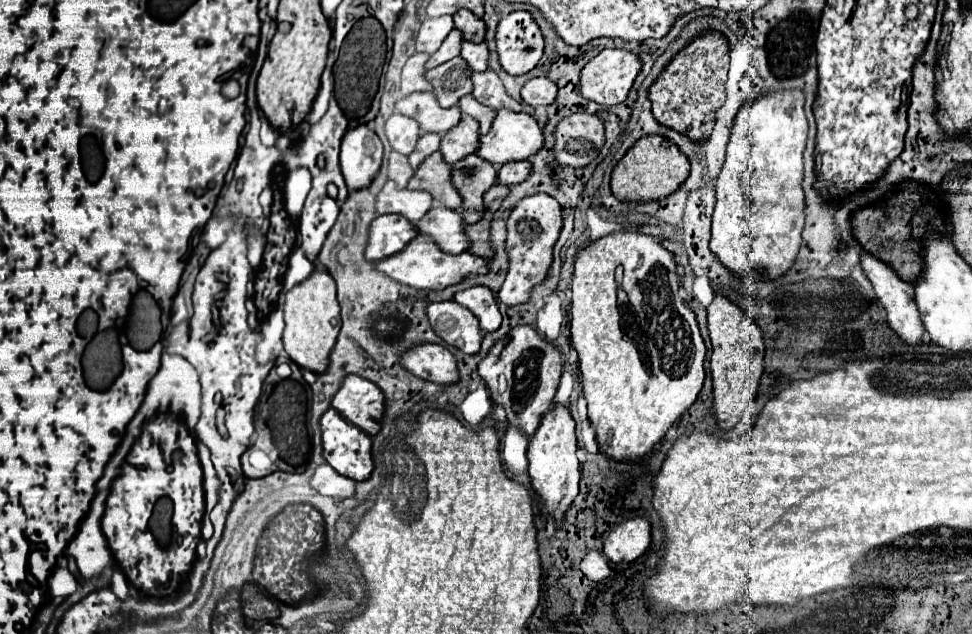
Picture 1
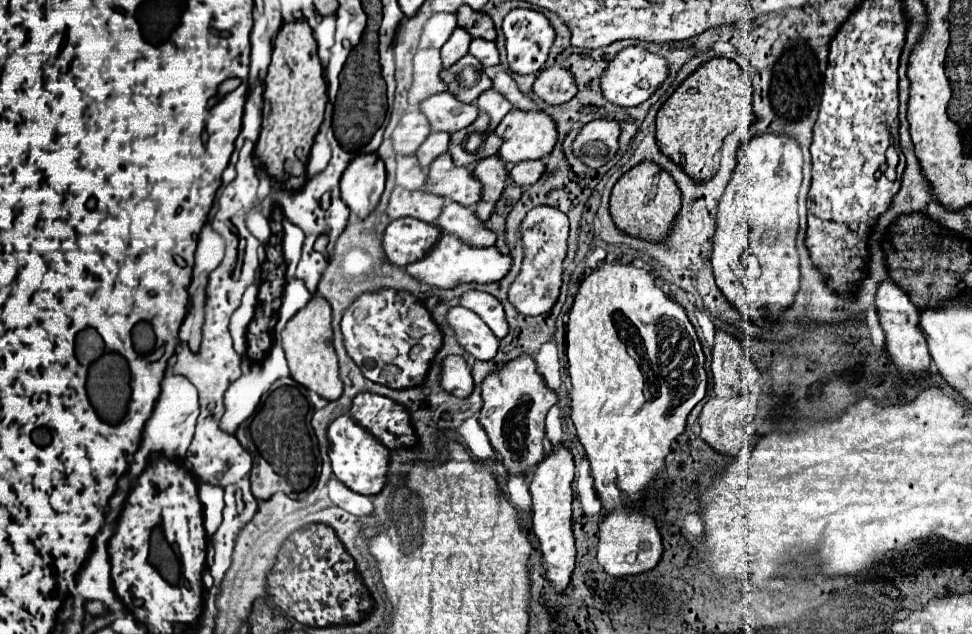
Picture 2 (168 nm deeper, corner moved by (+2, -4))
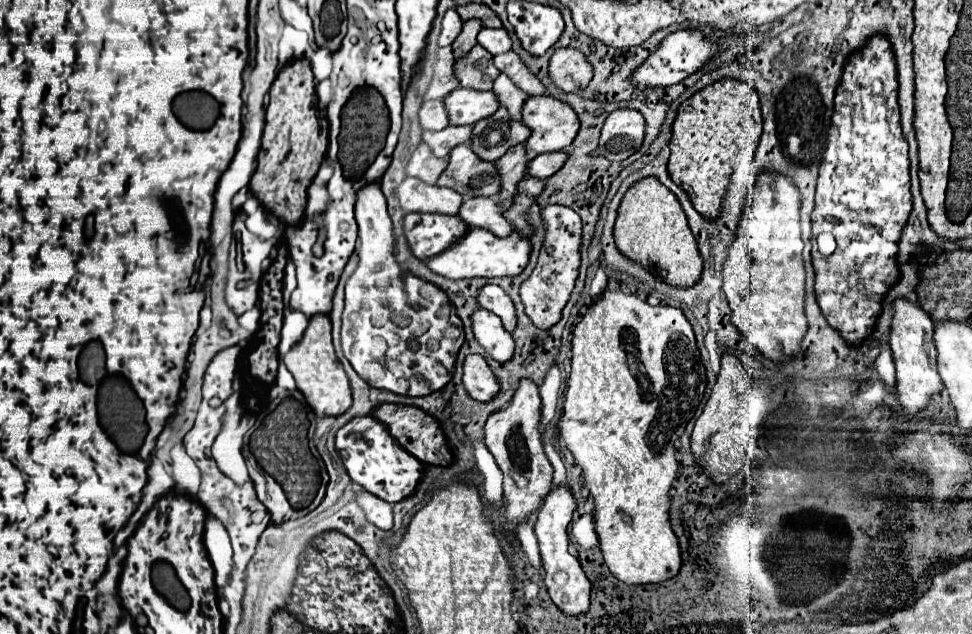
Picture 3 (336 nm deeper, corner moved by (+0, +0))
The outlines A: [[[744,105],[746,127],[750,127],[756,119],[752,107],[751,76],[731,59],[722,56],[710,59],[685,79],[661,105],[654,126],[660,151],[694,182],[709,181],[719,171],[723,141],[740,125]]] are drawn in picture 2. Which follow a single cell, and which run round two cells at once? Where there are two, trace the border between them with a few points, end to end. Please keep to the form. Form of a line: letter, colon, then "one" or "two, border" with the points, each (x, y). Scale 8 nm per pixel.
A: one

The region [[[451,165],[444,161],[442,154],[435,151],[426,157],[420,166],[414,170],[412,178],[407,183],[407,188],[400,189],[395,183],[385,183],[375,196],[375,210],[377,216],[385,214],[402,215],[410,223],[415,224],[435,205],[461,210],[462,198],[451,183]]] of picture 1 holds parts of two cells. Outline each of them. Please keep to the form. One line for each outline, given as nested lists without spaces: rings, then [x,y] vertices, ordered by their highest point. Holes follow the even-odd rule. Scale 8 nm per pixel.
[[[435,151],[414,170],[407,183],[409,190],[422,190],[432,196],[433,204],[461,210],[462,198],[451,183],[451,165]]]
[[[385,183],[375,196],[377,216],[385,214],[402,215],[415,224],[433,207],[432,196],[426,191],[400,189],[395,183]]]

